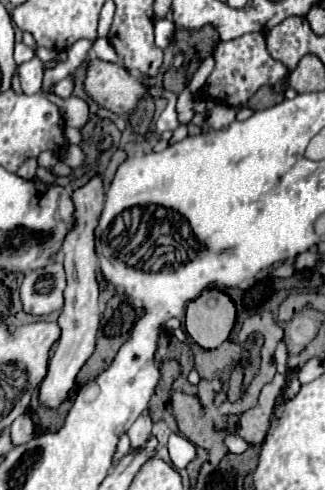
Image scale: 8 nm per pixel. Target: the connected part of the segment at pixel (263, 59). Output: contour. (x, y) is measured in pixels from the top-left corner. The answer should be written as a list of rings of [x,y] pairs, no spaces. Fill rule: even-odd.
[[[245,33],[233,41],[221,41],[215,49],[215,63],[217,65],[199,91],[199,97],[229,107],[241,107],[257,93],[259,87],[275,85],[287,75],[287,67],[269,55],[263,33]]]

